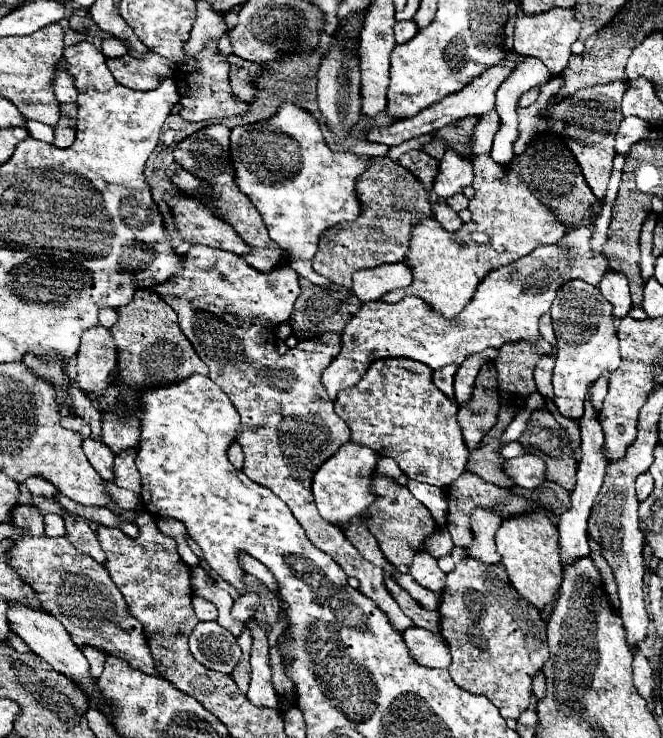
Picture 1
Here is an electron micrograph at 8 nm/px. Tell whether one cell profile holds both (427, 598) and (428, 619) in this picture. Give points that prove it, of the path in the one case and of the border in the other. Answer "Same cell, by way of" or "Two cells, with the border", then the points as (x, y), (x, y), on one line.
Two cells, with the border (395, 577), (397, 585), (402, 586), (408, 592), (409, 597), (419, 602), (421, 607), (428, 610), (438, 609)

